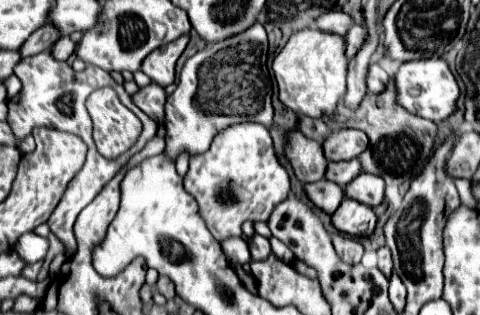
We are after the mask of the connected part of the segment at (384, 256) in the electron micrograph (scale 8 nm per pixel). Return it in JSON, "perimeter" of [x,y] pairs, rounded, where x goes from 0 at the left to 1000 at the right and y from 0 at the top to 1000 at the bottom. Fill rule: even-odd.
{"perimeter":[[[796,781],[788,794],[788,851],[800,863],[800,876],[817,870],[817,813],[813,813],[813,800],[808,800],[804,781]]]}

